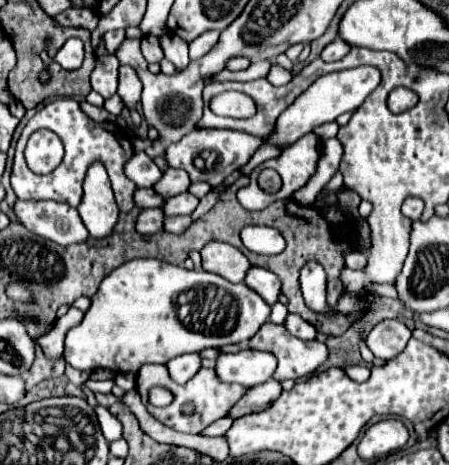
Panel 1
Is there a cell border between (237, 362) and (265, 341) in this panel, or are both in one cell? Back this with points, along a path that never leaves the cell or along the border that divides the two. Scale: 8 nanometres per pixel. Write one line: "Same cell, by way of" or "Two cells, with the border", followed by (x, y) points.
Two cells, with the border (245, 346), (253, 350), (267, 351), (268, 353), (271, 353), (272, 355), (274, 355), (274, 357), (276, 357), (277, 367), (274, 371), (273, 378)

